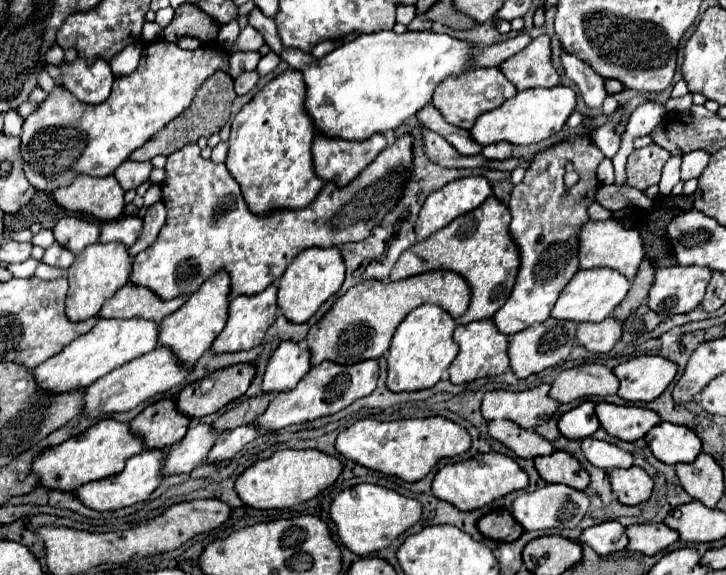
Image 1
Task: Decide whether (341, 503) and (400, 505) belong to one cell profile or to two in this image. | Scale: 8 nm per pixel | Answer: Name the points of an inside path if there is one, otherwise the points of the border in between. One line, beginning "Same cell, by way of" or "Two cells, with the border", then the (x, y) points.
Same cell, by way of (371, 505)

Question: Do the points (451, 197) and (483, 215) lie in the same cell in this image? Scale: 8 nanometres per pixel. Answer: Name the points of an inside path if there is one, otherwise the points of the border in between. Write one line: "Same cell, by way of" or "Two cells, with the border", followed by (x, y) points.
Two cells, with the border (416, 240), (422, 241), (429, 238), (438, 230), (448, 226), (458, 216), (475, 210), (493, 193)

